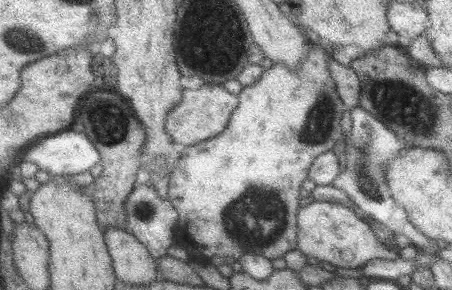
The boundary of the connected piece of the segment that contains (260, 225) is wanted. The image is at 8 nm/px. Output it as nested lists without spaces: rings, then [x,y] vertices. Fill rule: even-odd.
[[[310,43],[303,58],[298,62],[296,71],[288,69],[287,66],[281,63],[275,63],[270,66],[267,70],[262,71],[261,76],[253,84],[244,86],[237,94],[237,106],[231,112],[227,126],[215,138],[208,138],[205,142],[201,141],[195,146],[187,146],[183,152],[180,150],[180,157],[177,158],[177,162],[168,172],[168,199],[173,209],[177,211],[177,215],[179,215],[175,229],[175,243],[183,248],[192,260],[198,261],[202,257],[211,259],[212,256],[221,255],[232,257],[237,261],[247,251],[264,255],[271,260],[274,256],[283,258],[285,252],[296,249],[296,215],[300,208],[298,194],[301,182],[307,178],[308,168],[311,166],[313,159],[323,154],[323,152],[331,150],[333,144],[343,138],[339,120],[341,120],[341,114],[343,114],[345,106],[339,98],[335,83],[332,81],[328,69],[328,58],[330,58],[330,55],[324,49],[319,45]]]

